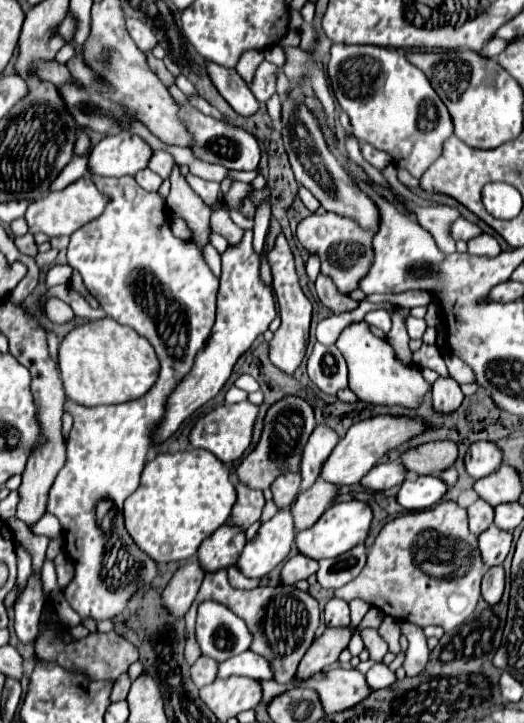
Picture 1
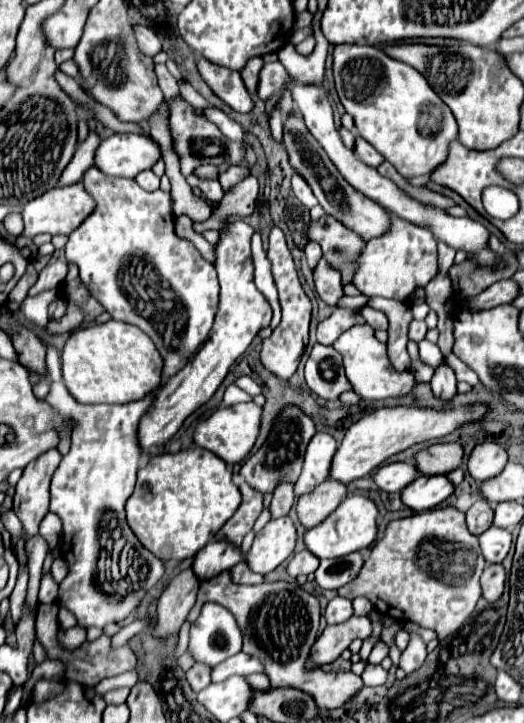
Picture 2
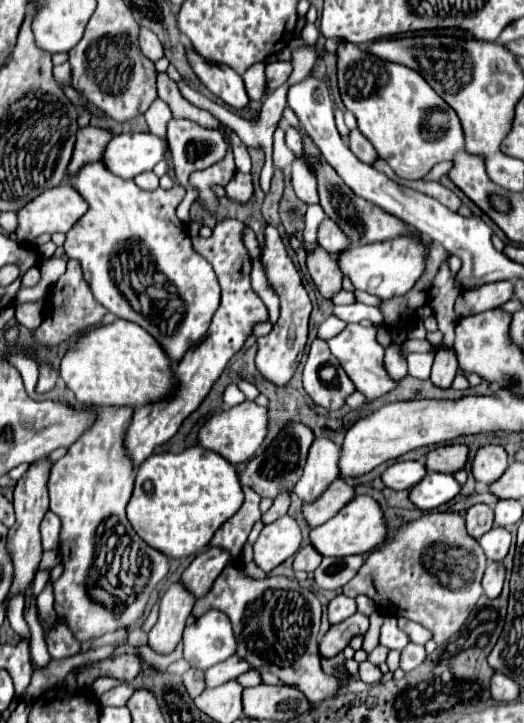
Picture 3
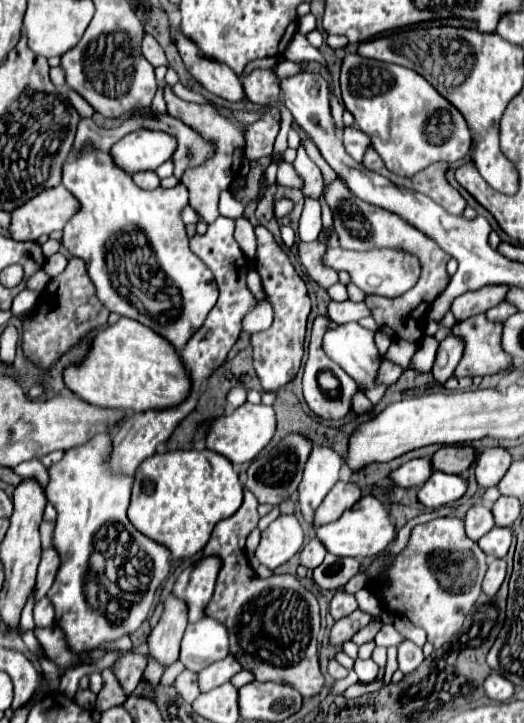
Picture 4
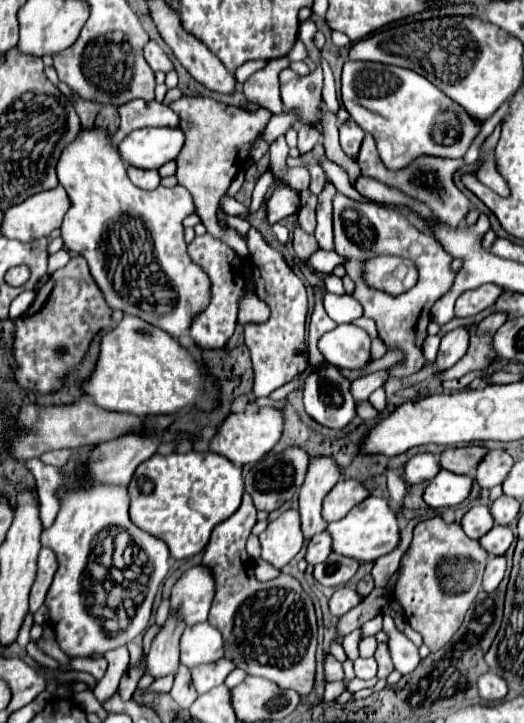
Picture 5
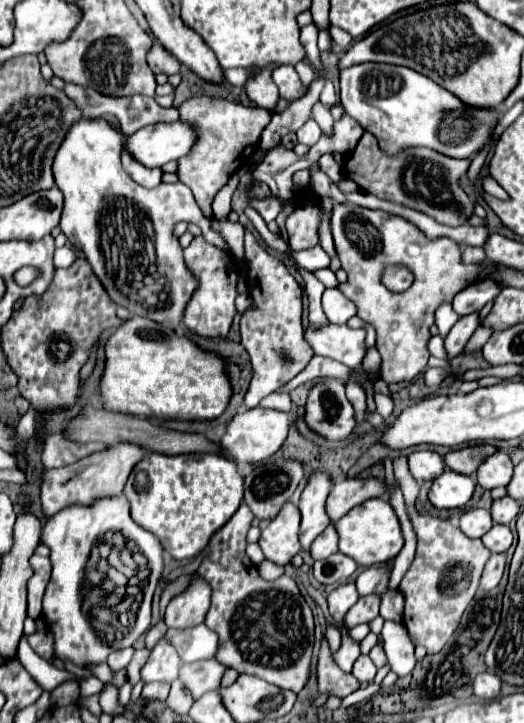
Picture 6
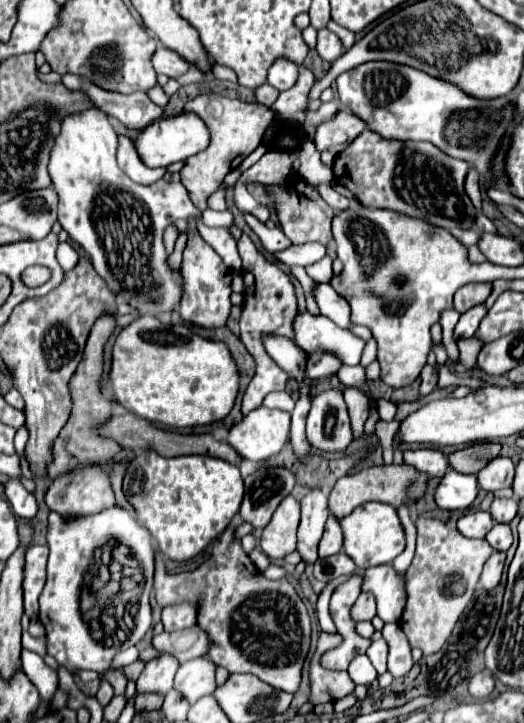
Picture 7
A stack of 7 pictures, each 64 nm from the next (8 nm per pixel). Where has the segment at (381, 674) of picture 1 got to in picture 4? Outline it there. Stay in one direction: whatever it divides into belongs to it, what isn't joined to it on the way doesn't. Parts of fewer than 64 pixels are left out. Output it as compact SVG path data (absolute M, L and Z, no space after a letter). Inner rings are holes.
M358 658L356 664L354 664L354 670L356 670L360 682L372 682L378 676L378 664L372 658L370 660L360 660Z

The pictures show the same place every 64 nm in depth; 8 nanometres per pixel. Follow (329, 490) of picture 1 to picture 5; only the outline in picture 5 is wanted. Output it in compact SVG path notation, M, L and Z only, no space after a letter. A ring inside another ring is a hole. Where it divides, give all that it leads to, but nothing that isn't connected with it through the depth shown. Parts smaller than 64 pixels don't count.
M356 480L338 482L324 498L324 508L322 508L324 520L334 522L344 518L344 514L348 514L352 506L364 502L368 496L370 496L370 490Z

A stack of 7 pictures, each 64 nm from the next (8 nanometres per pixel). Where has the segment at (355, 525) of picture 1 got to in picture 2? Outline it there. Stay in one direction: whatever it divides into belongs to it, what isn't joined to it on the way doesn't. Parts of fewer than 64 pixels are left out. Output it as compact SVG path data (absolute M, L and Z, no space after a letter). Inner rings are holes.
M356 494L348 496L340 504L340 508L332 512L332 516L328 516L322 524L314 526L304 534L304 544L318 558L340 558L340 556L346 556L348 552L370 548L376 542L376 534L378 534L376 518L378 518L378 508L370 498L356 496Z

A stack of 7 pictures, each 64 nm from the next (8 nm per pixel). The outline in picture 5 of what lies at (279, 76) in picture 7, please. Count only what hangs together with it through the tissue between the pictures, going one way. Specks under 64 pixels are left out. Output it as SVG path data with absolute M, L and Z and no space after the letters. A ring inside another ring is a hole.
M292 68L280 72L280 94L284 108L294 108L300 114L302 124L318 122L318 112L324 106L320 98L322 72L314 70L308 76L298 76Z

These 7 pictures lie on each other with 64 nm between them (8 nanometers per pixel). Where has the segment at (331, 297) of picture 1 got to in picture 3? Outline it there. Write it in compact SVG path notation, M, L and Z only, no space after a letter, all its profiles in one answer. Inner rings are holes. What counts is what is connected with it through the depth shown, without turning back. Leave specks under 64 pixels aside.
M316 246L314 250L306 252L306 268L324 298L332 298L332 294L342 288L342 272L332 256L324 252L324 248Z

